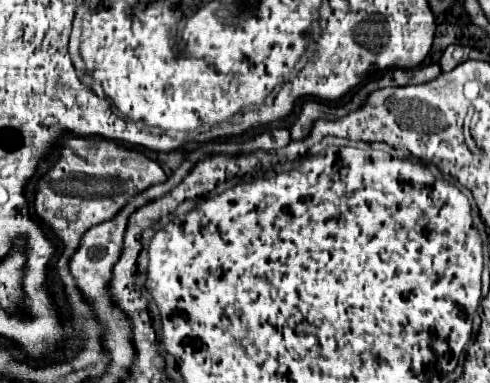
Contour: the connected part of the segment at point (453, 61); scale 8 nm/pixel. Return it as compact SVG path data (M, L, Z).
M452 44L452 46L448 46L446 50L444 50L444 54L442 54L442 58L440 58L440 66L442 66L442 70L444 72L448 72L448 70L452 70L458 62L460 62L460 58L456 56L456 44Z

